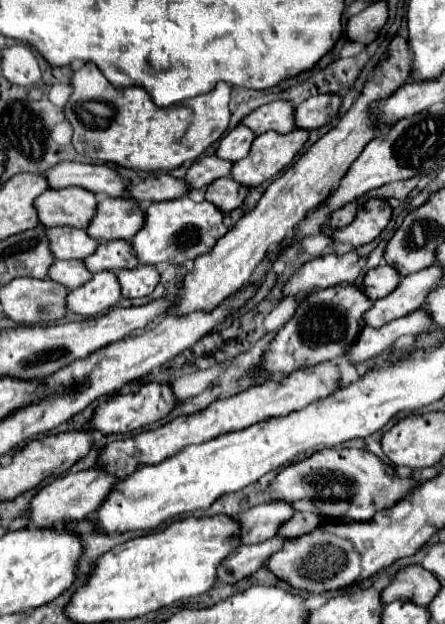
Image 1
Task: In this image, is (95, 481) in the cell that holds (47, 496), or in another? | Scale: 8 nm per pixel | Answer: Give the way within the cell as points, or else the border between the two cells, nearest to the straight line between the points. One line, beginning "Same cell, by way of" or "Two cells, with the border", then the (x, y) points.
Same cell, by way of (93, 487)

